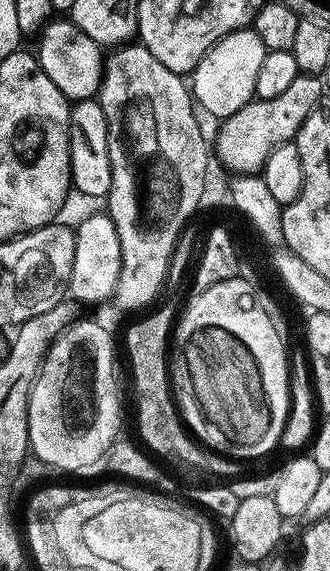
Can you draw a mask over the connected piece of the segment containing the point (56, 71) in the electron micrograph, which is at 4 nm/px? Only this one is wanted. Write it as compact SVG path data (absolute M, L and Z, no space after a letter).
M57 17L46 23L39 32L39 38L41 44L35 47L35 54L41 63L43 73L47 73L47 77L51 77L55 85L59 85L66 99L92 99L100 92L103 74L102 44L87 37L83 29L79 29L65 17Z

